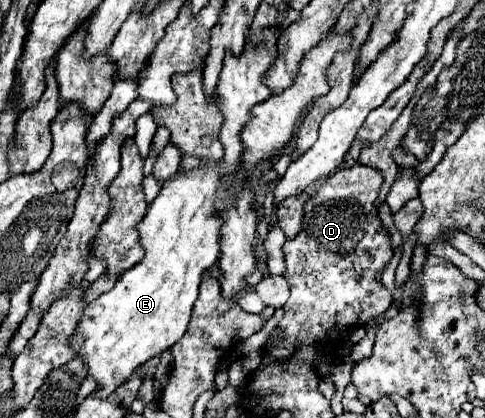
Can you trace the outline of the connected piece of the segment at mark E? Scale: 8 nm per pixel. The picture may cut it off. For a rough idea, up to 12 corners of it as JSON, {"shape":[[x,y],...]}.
{"shape":[[219,163],[163,183],[145,257],[71,347],[109,397],[183,337],[221,257]]}

